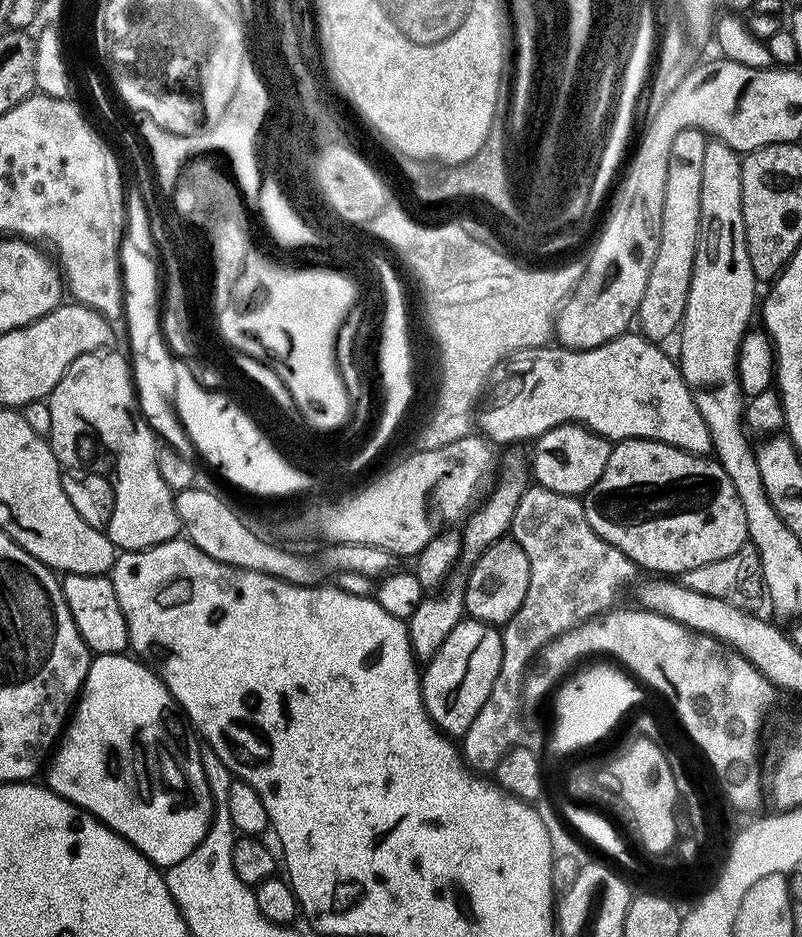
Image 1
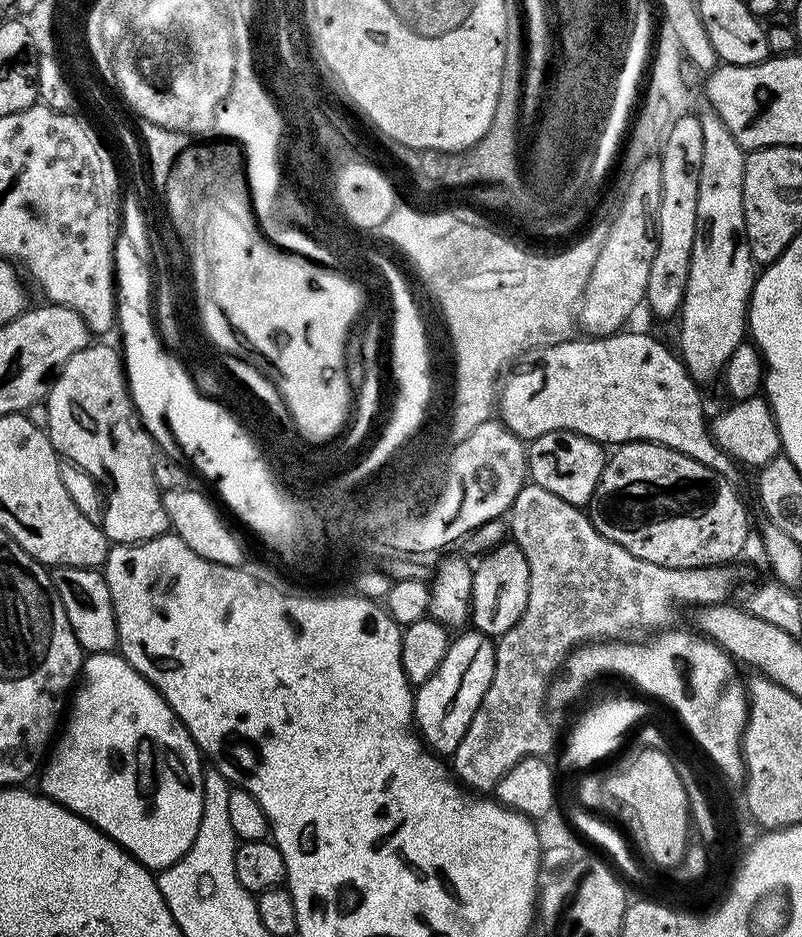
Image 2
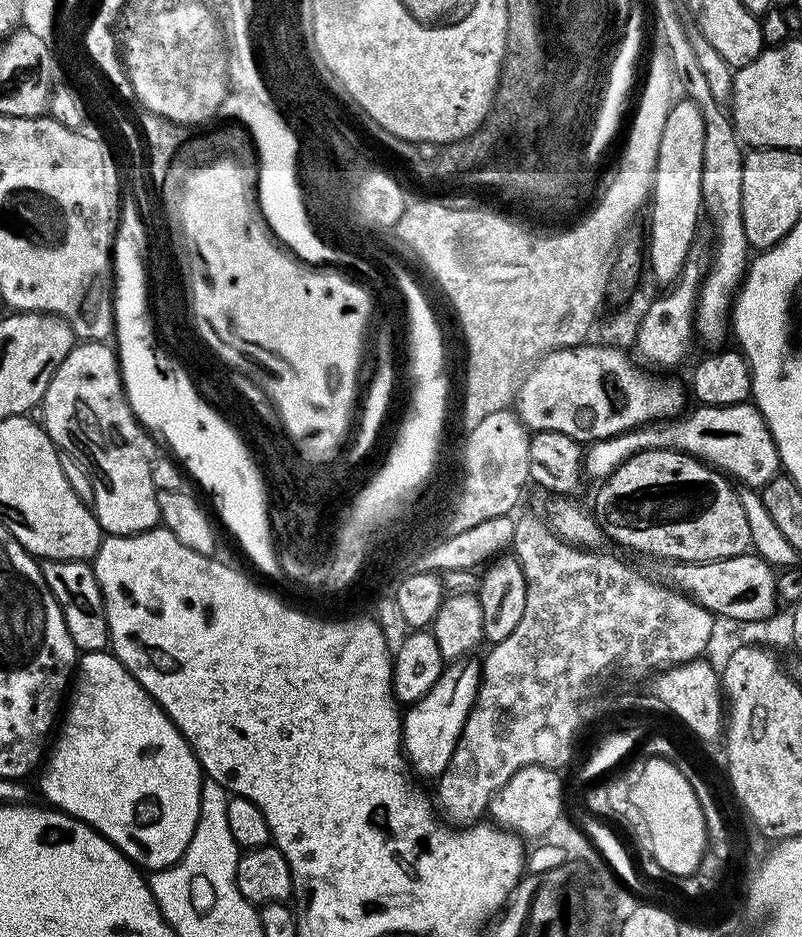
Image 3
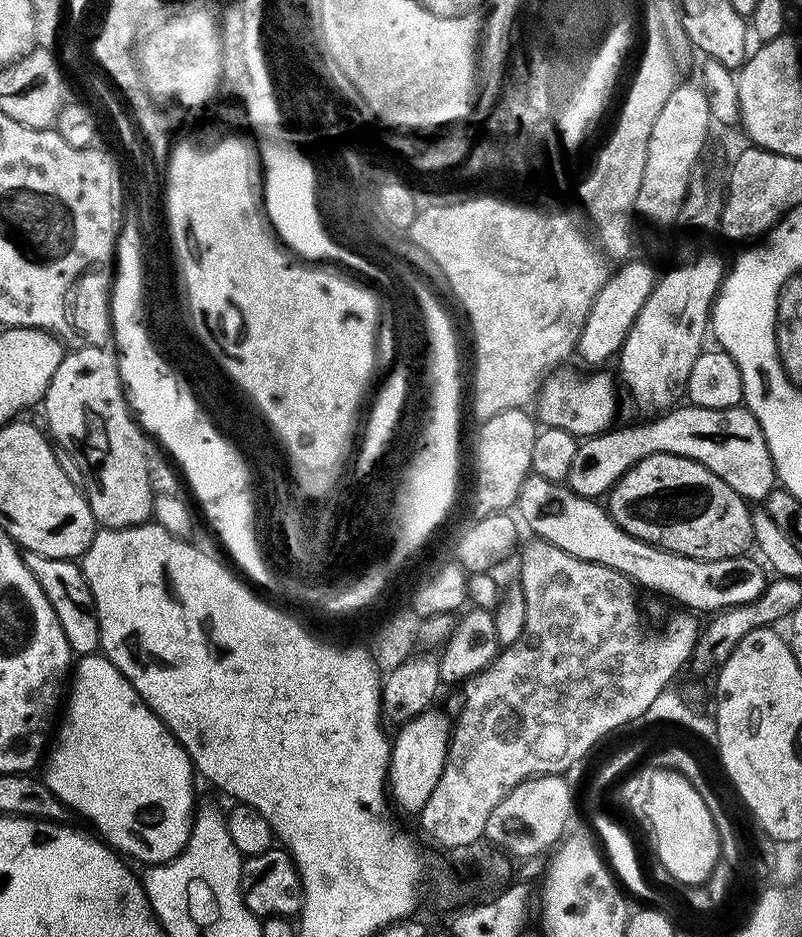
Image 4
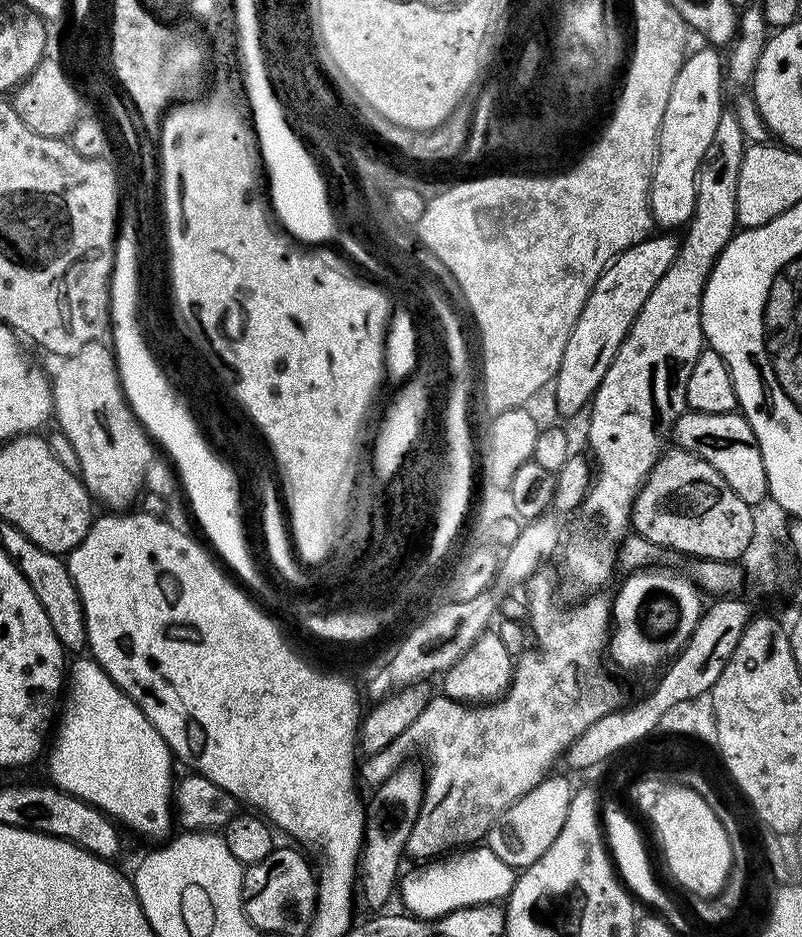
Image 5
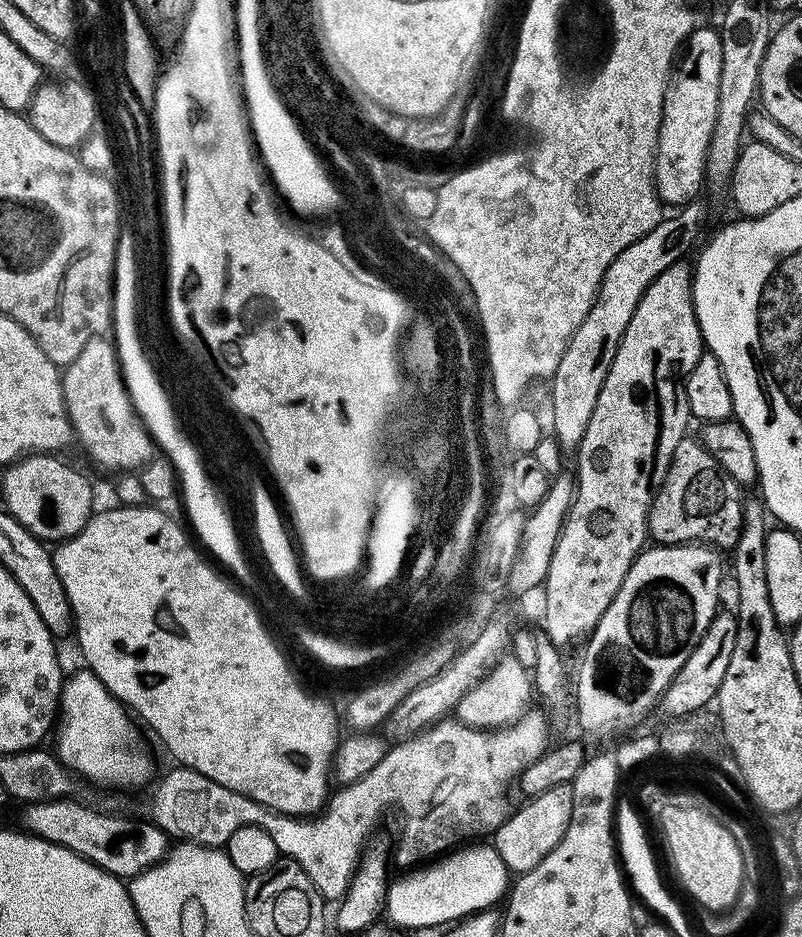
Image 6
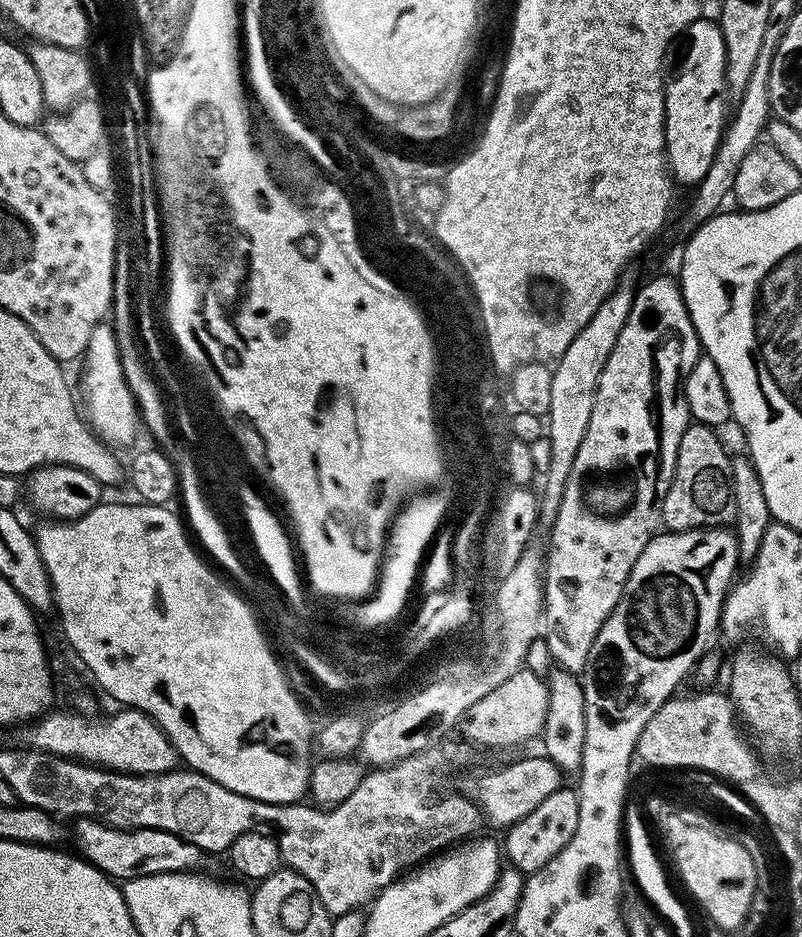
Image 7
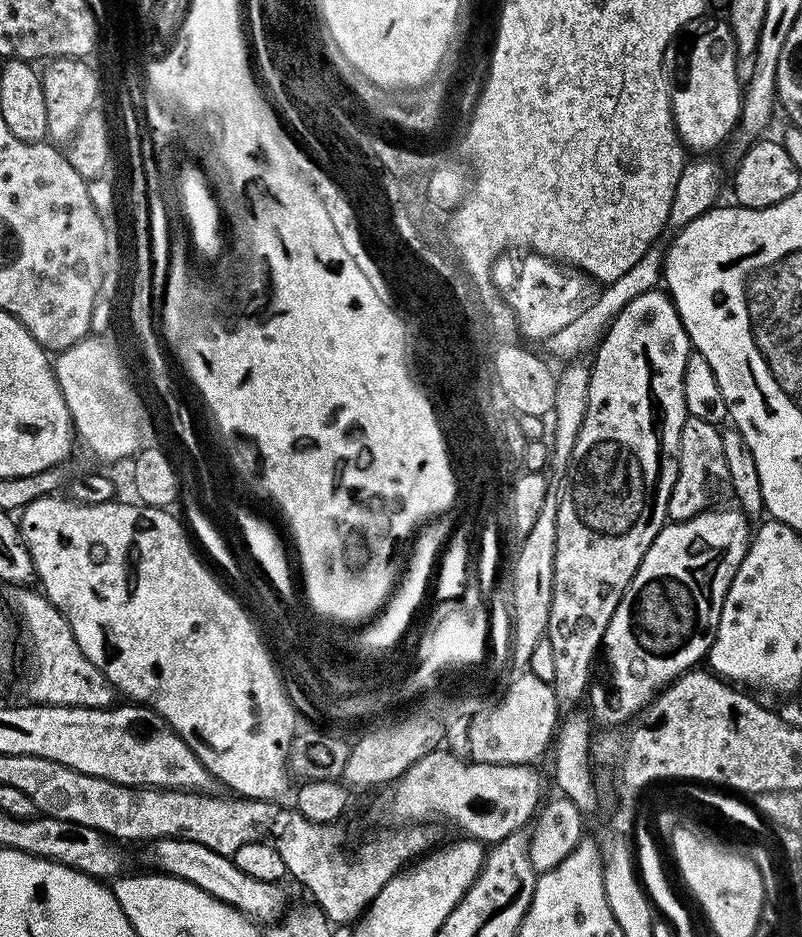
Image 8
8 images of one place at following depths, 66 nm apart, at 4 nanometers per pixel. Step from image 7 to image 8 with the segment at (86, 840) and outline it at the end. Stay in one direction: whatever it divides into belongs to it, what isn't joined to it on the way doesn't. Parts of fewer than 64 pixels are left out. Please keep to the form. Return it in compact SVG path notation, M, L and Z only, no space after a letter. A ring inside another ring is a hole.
M162 836L153 839L147 848L148 860L156 867L153 869L157 873L177 876L180 880L190 882L206 894L218 898L222 903L237 908L253 921L277 921L284 914L289 903L288 892L283 888L285 886L283 883L258 882L258 878L250 878L250 874L242 874L242 870L238 870L231 856L223 856L220 852L210 850L202 846L202 842Z

